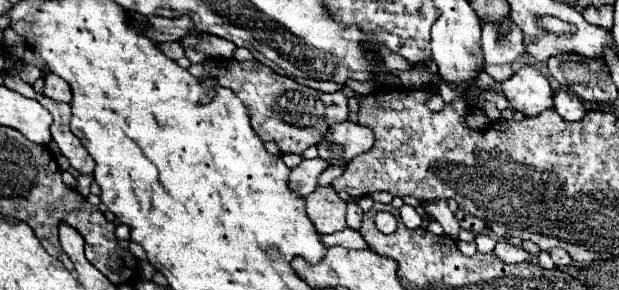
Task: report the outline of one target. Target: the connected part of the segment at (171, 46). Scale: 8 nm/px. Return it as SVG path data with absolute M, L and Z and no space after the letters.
M166 42L166 44L160 44L160 48L162 48L166 54L170 54L168 58L172 58L172 60L184 58L184 48L182 48L180 42Z

